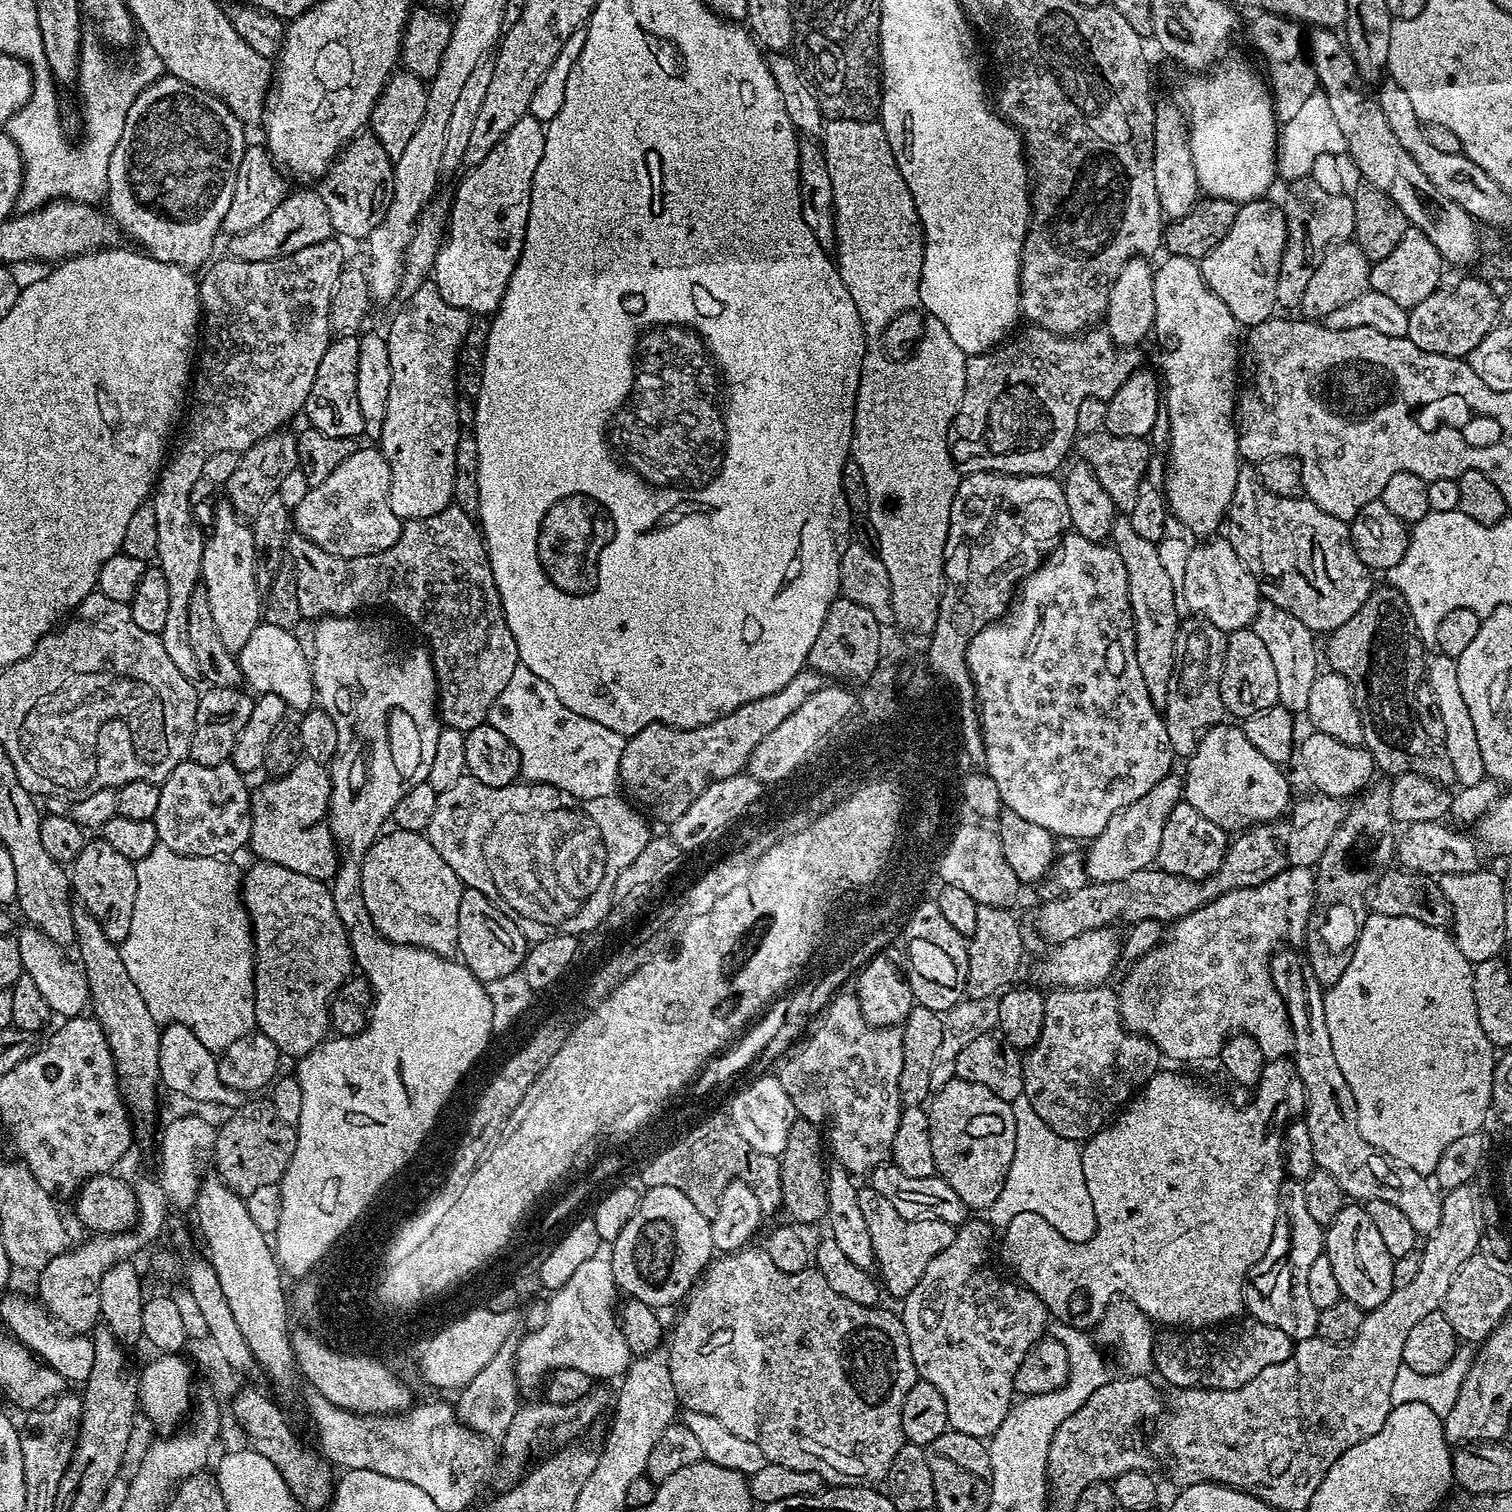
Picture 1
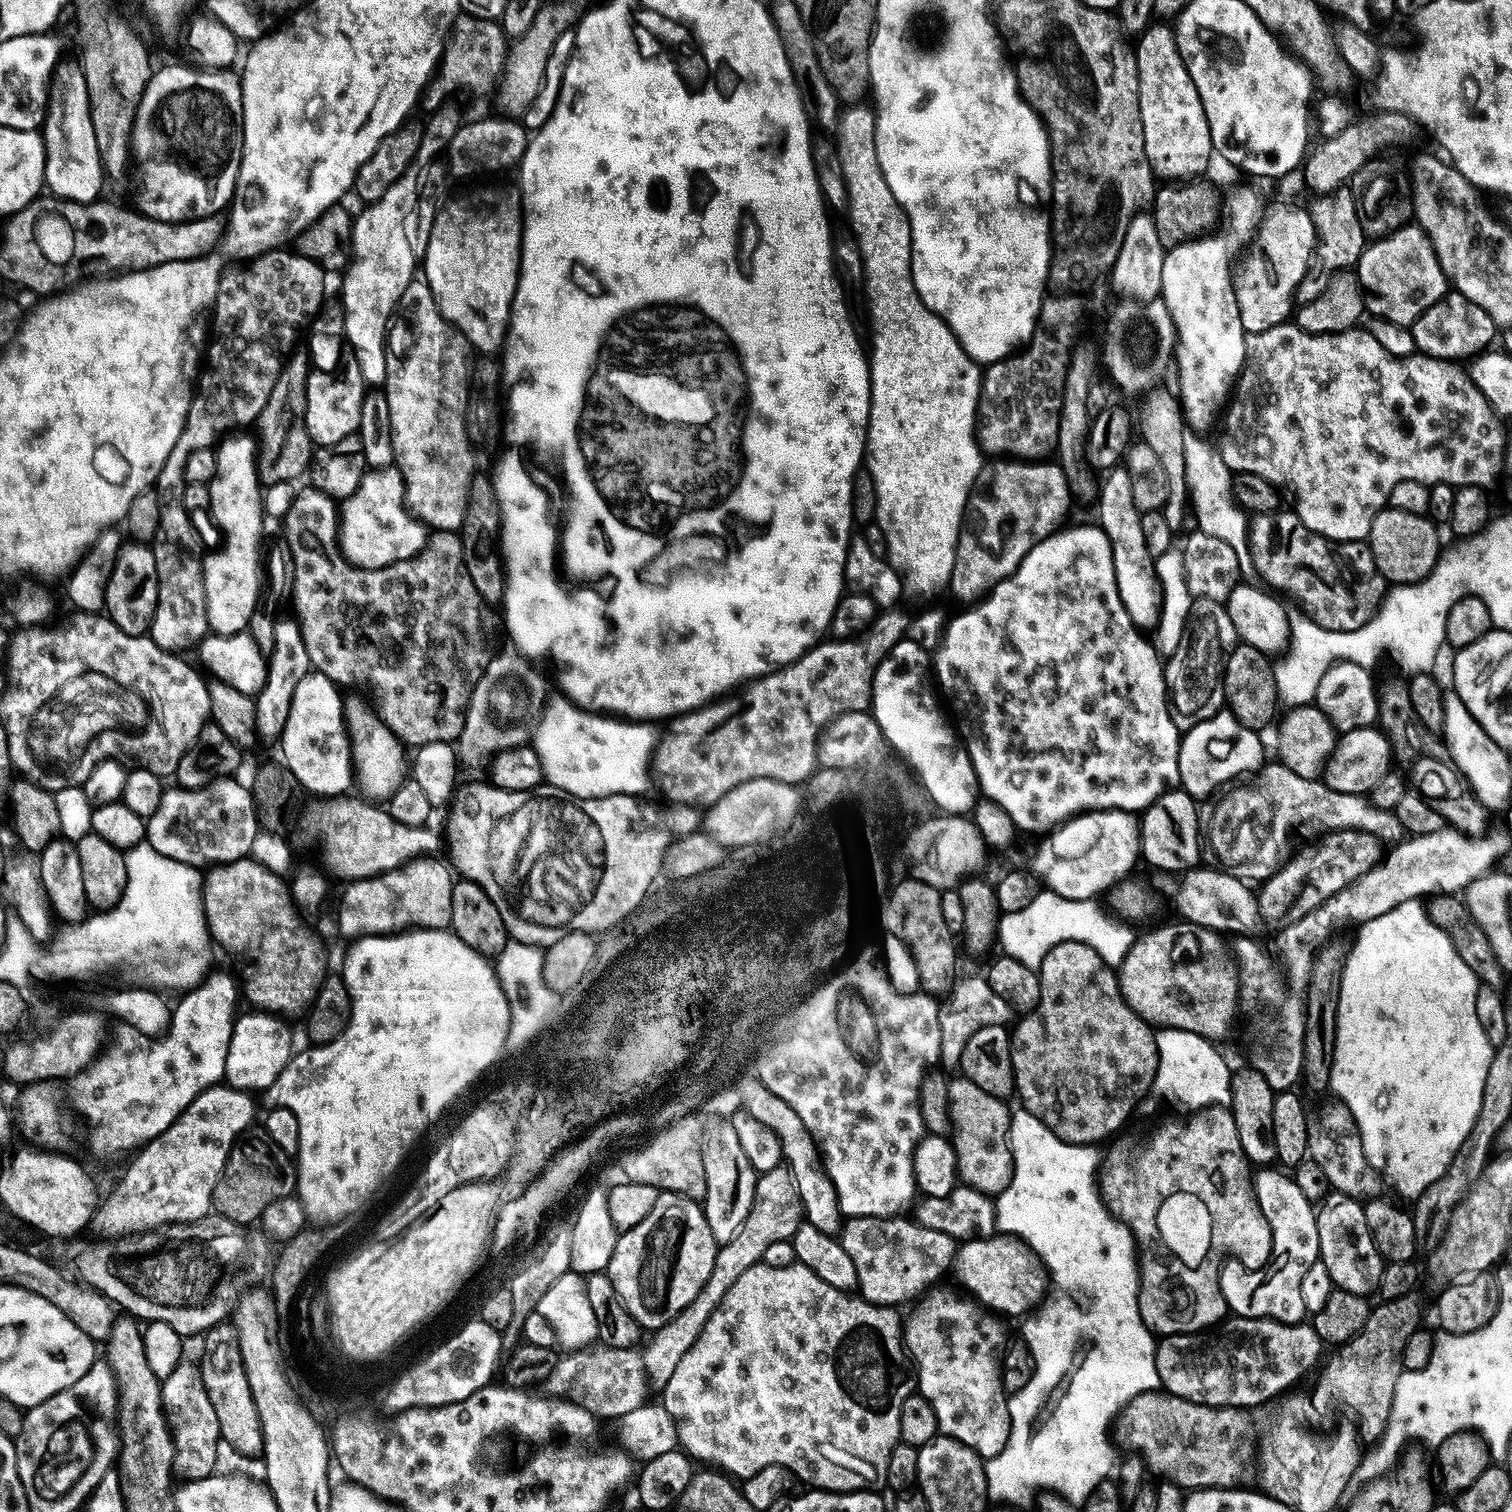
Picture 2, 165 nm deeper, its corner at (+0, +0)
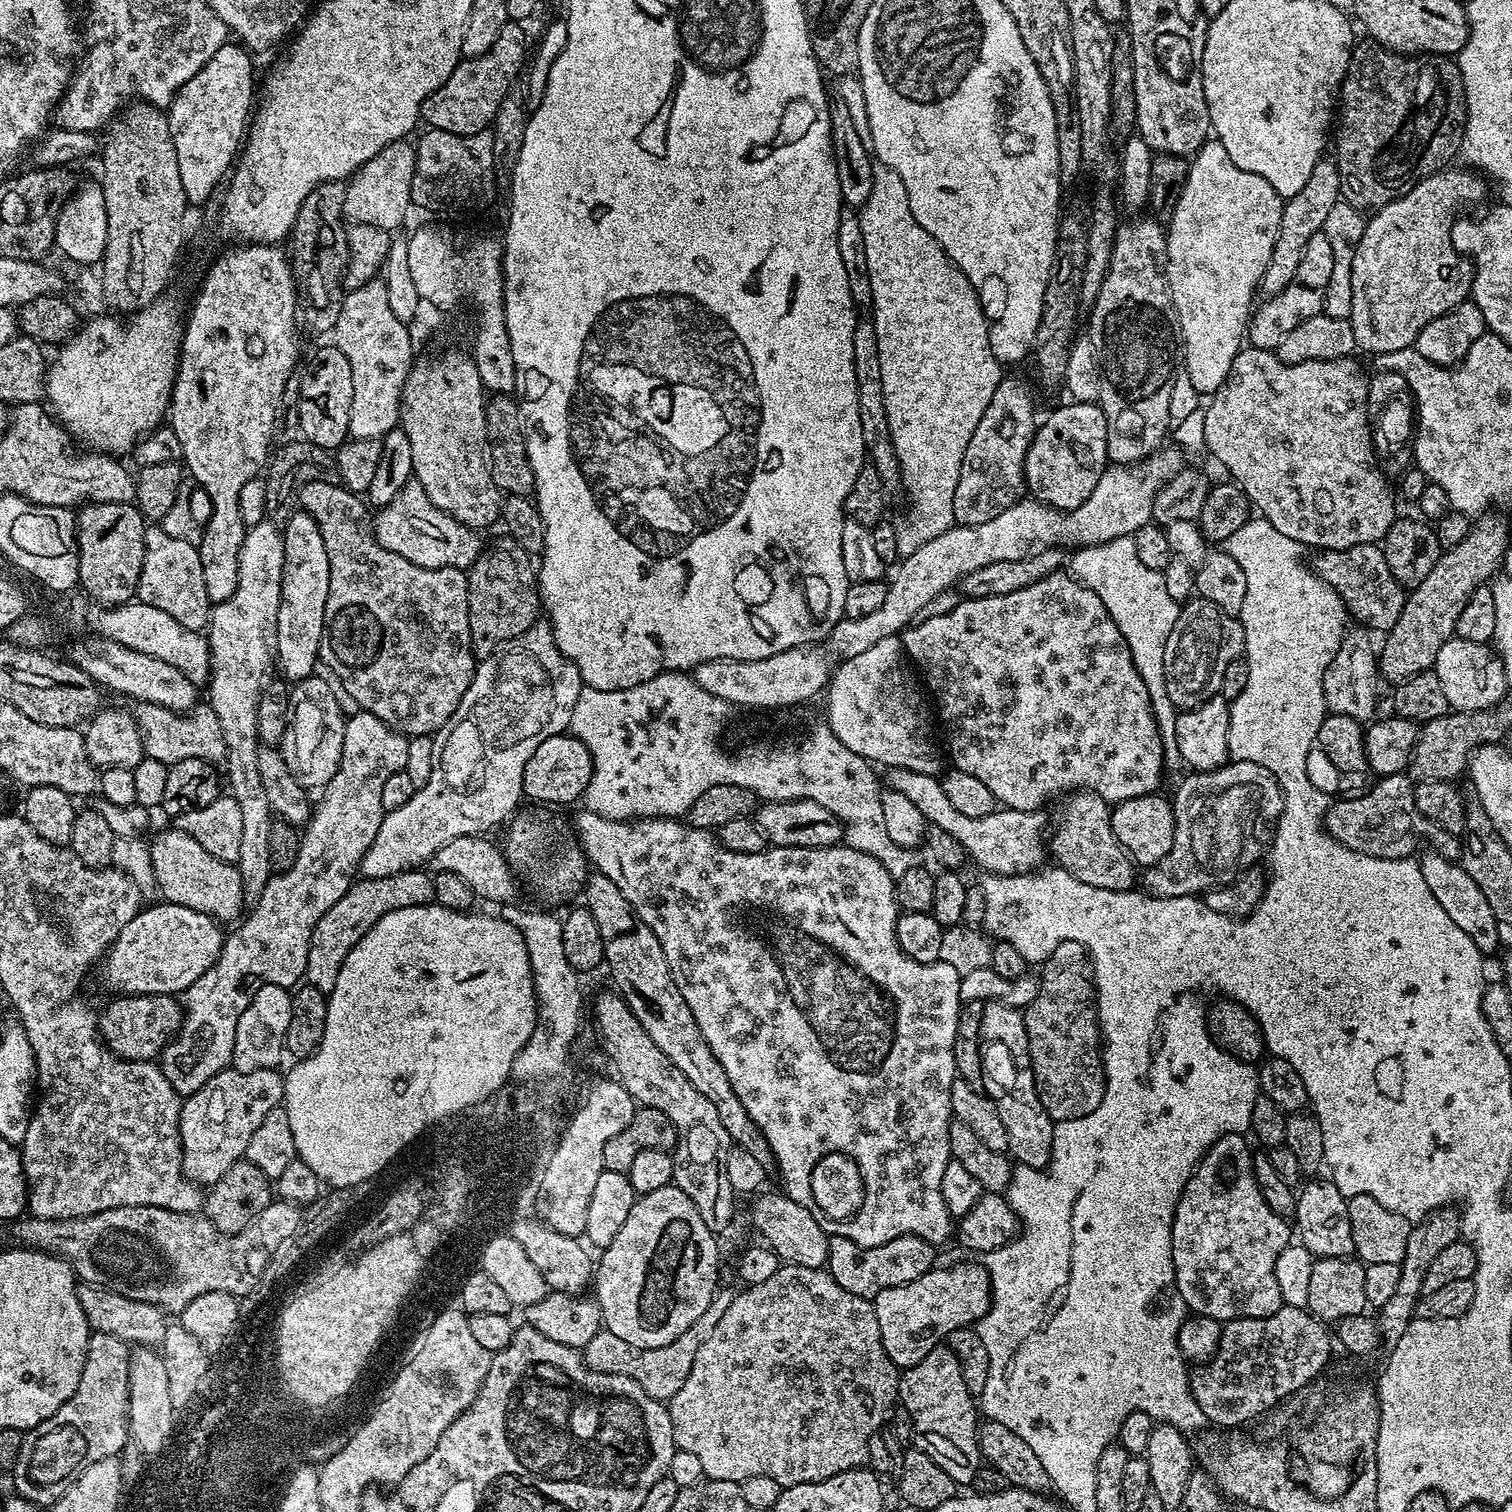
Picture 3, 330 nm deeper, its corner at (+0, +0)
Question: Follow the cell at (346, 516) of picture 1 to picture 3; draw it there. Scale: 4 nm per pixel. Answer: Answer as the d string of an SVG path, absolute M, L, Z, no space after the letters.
M415 478L408 480L406 486L385 508L375 513L374 531L376 541L386 550L394 554L402 554L406 562L414 562L414 566L423 568L471 568L480 557L482 543L481 533L474 528L467 528L450 514L438 510L430 498L426 498L426 490L422 490L422 482Z

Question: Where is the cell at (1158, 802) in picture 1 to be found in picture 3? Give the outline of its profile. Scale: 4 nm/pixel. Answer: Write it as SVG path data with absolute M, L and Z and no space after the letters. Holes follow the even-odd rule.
M905 768L891 769L887 785L898 793L903 793L919 808L920 817L931 827L942 829L955 841L962 844L965 855L972 859L989 875L1016 876L1035 871L1046 860L1046 818L1044 812L1014 811L997 808L982 818L967 818L959 813L946 796L943 783L935 776L906 771ZM1045 830L1045 832L1044 832Z

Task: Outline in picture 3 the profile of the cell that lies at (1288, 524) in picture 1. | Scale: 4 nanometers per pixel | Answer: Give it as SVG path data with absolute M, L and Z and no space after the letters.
M1379 543L1359 544L1342 550L1320 550L1315 553L1314 571L1342 598L1348 615L1357 625L1363 626L1373 633L1387 634L1398 622L1398 614L1402 614L1402 606L1406 599L1406 590L1390 574L1390 566L1386 566L1383 547Z

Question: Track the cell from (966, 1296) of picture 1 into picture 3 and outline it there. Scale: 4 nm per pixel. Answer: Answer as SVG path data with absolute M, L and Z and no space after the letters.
M941 1346L930 1350L922 1362L903 1369L898 1400L910 1414L913 1429L932 1440L936 1447L936 1452L931 1453L933 1462L940 1465L957 1486L971 1485L982 1464L976 1420L978 1404L962 1378L954 1353L947 1346Z

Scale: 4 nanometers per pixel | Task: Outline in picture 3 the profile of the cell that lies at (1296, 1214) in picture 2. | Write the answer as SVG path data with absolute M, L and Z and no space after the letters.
M1231 1132L1208 1147L1181 1192L1172 1219L1172 1261L1176 1271L1174 1289L1184 1299L1183 1307L1188 1307L1189 1313L1209 1316L1221 1322L1266 1318L1284 1307L1278 1278L1274 1278L1274 1266L1278 1262L1278 1254L1288 1248L1294 1236L1289 1221L1266 1206L1266 1198L1262 1198L1262 1190L1258 1190L1258 1182L1252 1173L1253 1149L1248 1149L1242 1137L1240 1132Z

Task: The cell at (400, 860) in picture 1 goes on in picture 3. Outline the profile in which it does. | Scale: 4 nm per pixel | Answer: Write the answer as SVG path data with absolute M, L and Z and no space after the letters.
M409 870L390 874L386 878L366 880L357 879L351 888L318 918L318 926L314 926L310 938L310 954L306 954L306 970L304 980L311 987L327 994L334 990L334 982L338 982L338 970L342 970L342 962L346 962L346 954L354 950L354 946L390 910L406 910L406 906L422 906L433 903L435 886L433 877L424 870Z

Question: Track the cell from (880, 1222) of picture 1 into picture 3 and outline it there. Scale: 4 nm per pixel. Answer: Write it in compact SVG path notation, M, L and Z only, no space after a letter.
M829 1236L826 1270L832 1275L834 1282L842 1286L842 1290L875 1298L882 1290L914 1282L914 1278L922 1278L922 1274L929 1272L937 1263L936 1252L934 1245L917 1236L899 1236L882 1246L869 1248L850 1242L850 1238Z

